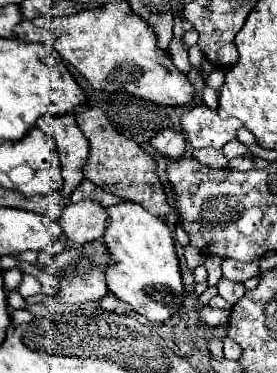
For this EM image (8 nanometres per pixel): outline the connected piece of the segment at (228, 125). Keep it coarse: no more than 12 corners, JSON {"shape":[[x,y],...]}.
{"shape":[[199,104],[181,128],[193,148],[223,148],[241,124]]}

